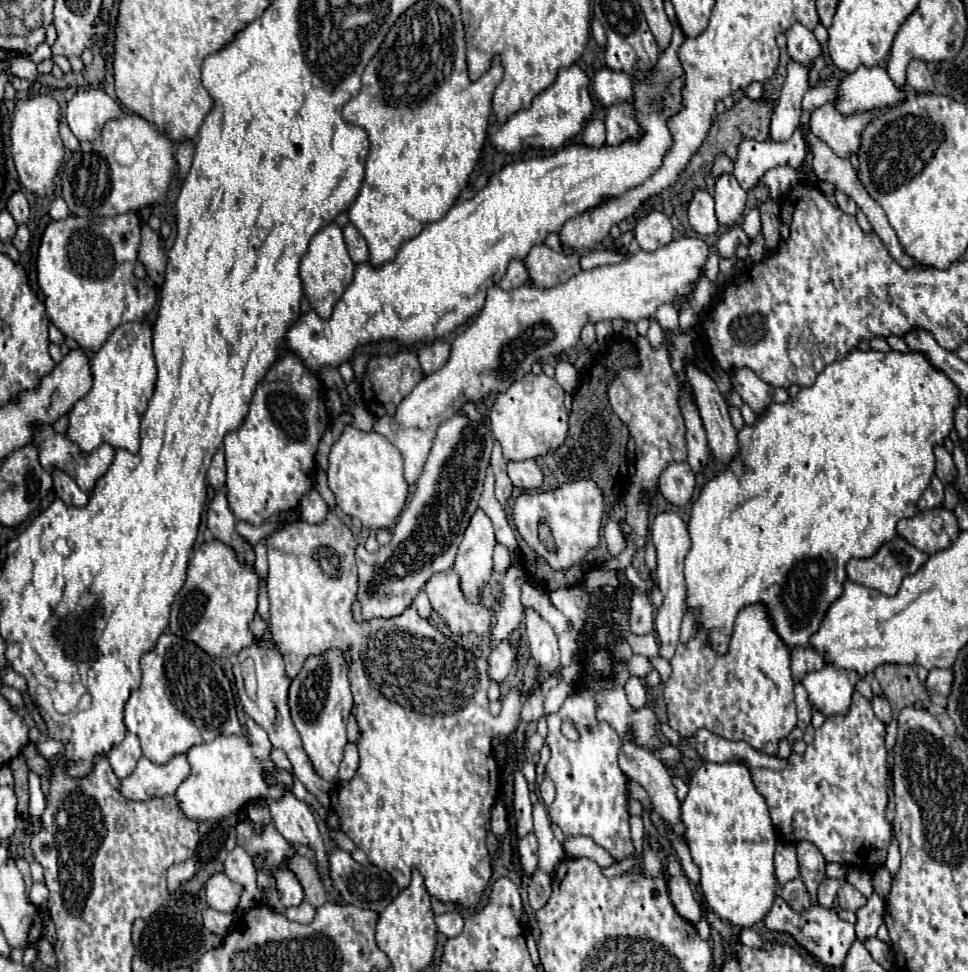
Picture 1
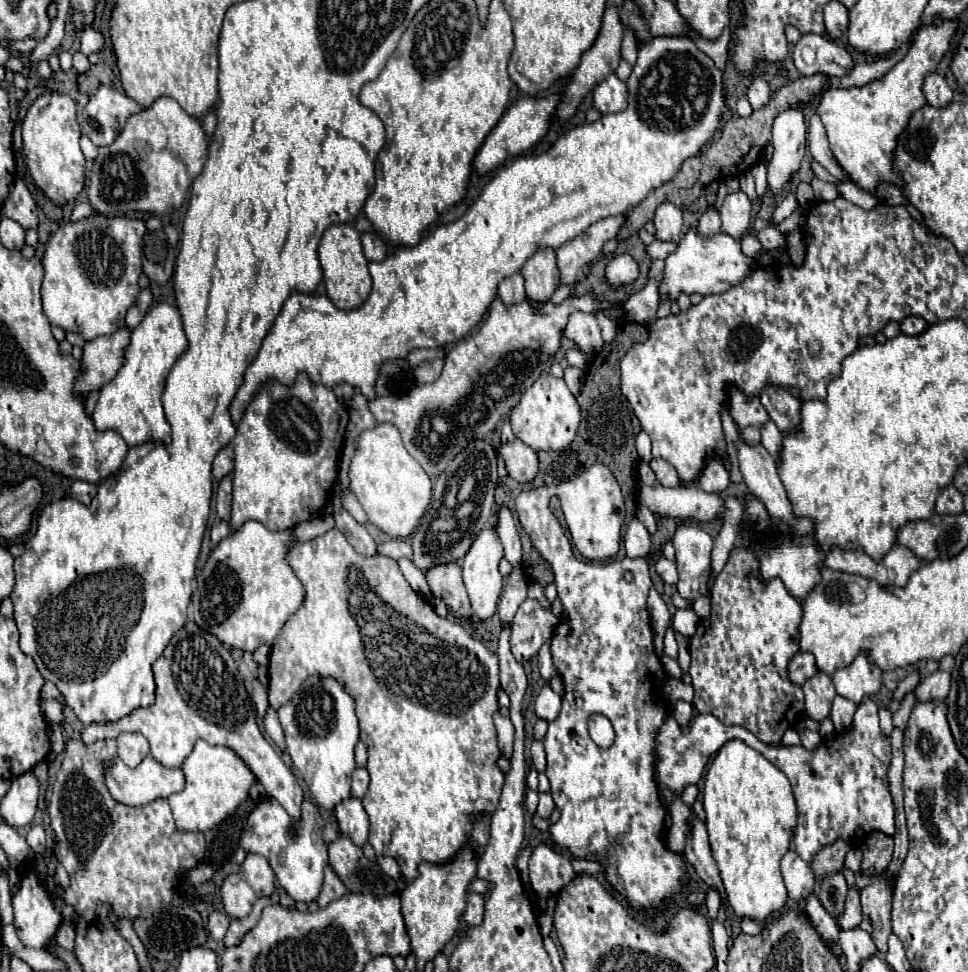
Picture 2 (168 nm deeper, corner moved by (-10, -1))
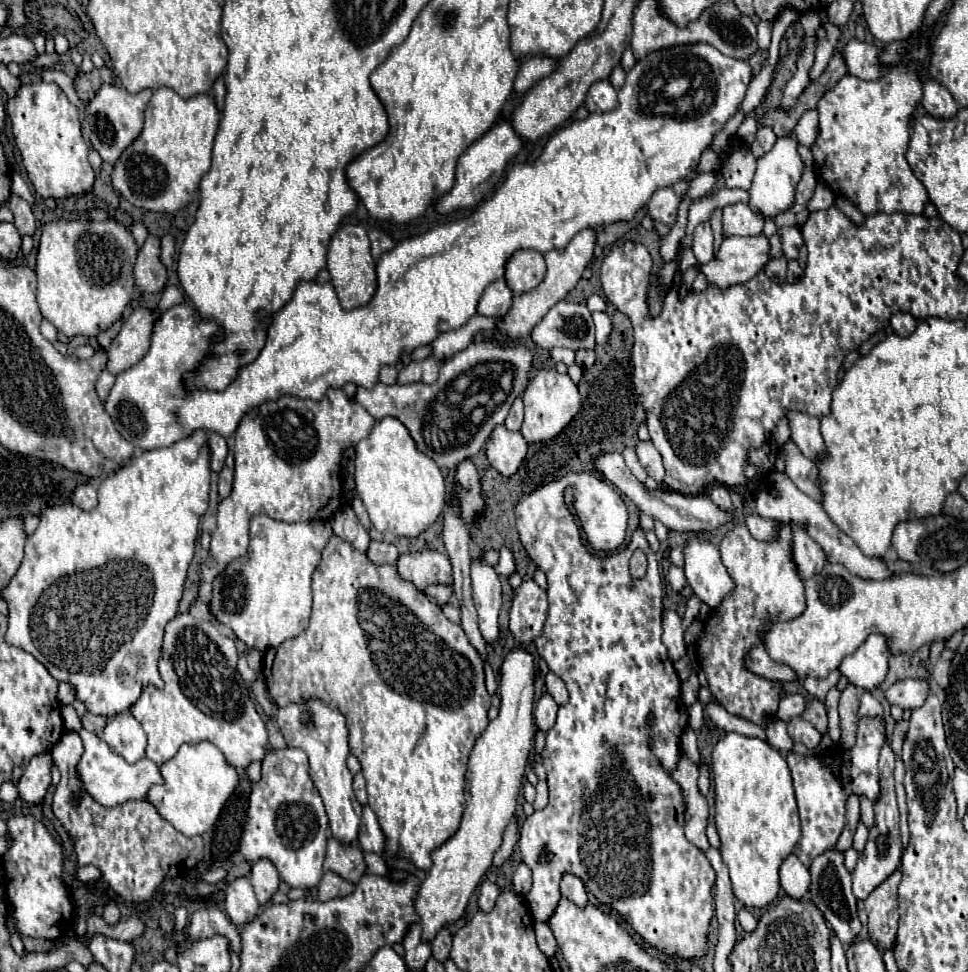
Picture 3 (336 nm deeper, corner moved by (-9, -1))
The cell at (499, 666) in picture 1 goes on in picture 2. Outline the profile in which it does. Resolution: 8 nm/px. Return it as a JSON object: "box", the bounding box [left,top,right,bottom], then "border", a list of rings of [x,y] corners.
{"box":[510,599,558,665],"border":[[[526,599],[514,615],[514,627],[510,635],[512,655],[520,665],[524,665],[530,657],[538,653],[544,641],[554,635],[558,619],[552,611],[540,607],[538,601]]]}

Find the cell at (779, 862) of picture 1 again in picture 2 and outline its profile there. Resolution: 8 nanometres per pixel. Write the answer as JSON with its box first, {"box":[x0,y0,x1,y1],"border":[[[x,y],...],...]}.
{"box":[780,851,814,899],"border":[[[788,851],[780,861],[780,871],[790,899],[804,899],[814,887],[814,873],[808,863],[794,851]]]}

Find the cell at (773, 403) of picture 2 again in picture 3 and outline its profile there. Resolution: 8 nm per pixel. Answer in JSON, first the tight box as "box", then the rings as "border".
{"box":[785,411,825,463],"border":[[[789,411],[785,417],[789,419],[791,439],[795,445],[801,449],[801,453],[805,453],[805,457],[817,463],[819,457],[825,455],[825,441],[819,431],[819,419],[799,411]]]}

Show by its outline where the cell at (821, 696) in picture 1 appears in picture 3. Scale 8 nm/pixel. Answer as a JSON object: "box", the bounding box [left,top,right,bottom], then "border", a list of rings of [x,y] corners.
{"box":[839,633,889,691],"border":[[[881,633],[869,635],[853,655],[845,657],[839,671],[849,683],[865,691],[877,689],[889,671],[889,649],[885,637],[881,637]]]}

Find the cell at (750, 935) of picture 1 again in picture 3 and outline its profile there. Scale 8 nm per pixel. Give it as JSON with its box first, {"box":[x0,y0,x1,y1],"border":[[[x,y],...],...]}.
{"box":[737,907,757,933],"border":[[[741,907],[741,909],[737,911],[737,919],[739,919],[741,927],[743,927],[747,933],[751,933],[751,931],[757,927],[757,917],[755,917],[755,913],[751,913],[751,911],[745,909],[745,907]]]}

